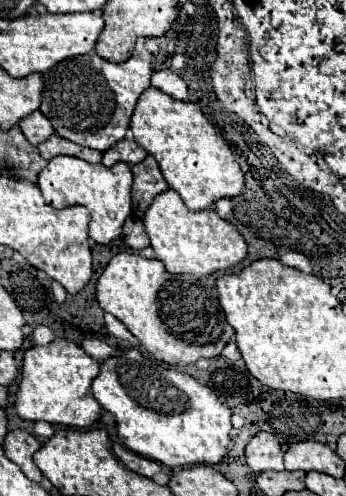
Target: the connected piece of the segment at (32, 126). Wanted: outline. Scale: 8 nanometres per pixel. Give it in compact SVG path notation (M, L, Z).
M35 110L31 116L23 118L23 120L19 122L19 126L21 126L23 134L27 136L27 140L29 140L33 146L45 142L51 134L55 134L53 126L49 124L49 120L47 120L39 110Z

